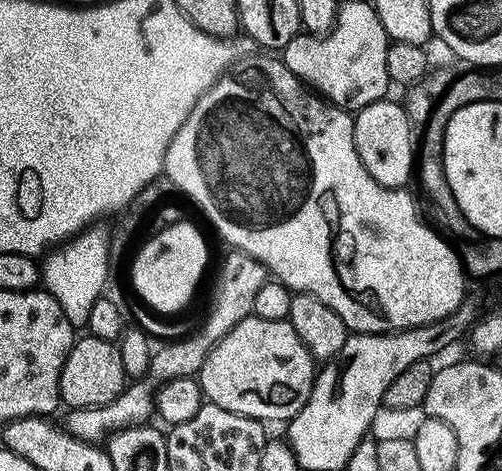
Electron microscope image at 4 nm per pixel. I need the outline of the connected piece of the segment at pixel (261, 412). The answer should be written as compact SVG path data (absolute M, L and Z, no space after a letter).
M253 314L248 315L211 348L196 377L198 387L209 403L224 410L232 410L263 422L288 422L308 402L310 389L314 386L316 367L306 344L307 341L296 334L289 319L265 320Z

